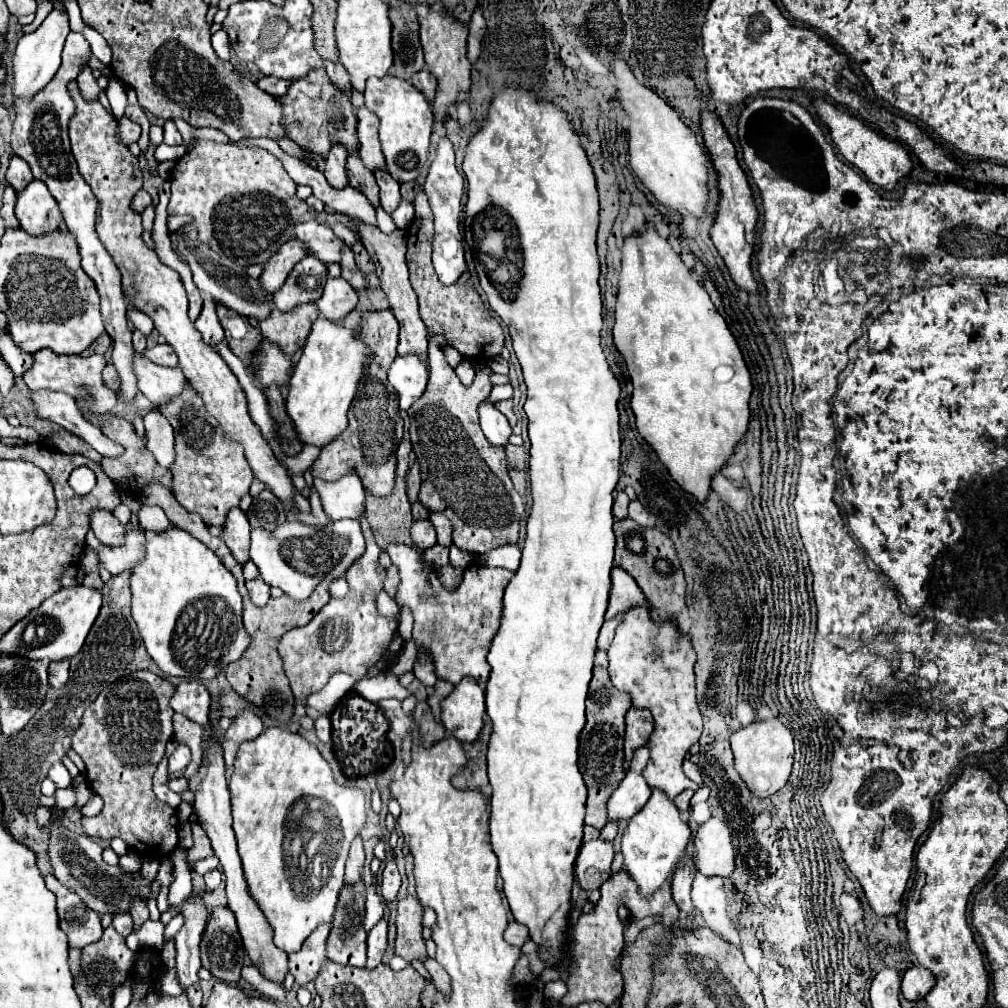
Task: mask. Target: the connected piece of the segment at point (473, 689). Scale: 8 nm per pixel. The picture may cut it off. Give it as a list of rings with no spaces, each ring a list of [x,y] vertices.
[[[473,677],[461,679],[441,701],[441,723],[461,743],[473,743],[483,727],[485,691]]]

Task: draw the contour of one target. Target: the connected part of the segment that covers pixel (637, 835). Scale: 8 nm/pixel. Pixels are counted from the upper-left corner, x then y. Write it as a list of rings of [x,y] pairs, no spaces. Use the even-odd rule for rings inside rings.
[[[651,789],[649,801],[629,821],[629,825],[623,833],[623,843],[621,843],[623,867],[635,879],[641,893],[645,893],[645,895],[655,893],[667,881],[667,877],[673,875],[681,855],[685,855],[689,835],[691,835],[691,829],[685,821],[681,821],[675,803],[671,799],[665,799],[663,791]]]

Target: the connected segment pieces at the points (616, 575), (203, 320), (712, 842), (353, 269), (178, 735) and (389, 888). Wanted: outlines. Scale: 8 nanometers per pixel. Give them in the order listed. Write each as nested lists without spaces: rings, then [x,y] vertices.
[[[613,567],[611,577],[613,577],[613,587],[611,587],[605,619],[613,619],[615,615],[619,615],[621,611],[625,611],[631,605],[645,603],[643,591],[639,589],[635,579],[627,571],[623,571],[621,567]]]
[[[205,299],[203,311],[201,311],[199,319],[195,321],[195,327],[201,333],[201,337],[205,339],[205,343],[209,343],[209,347],[217,349],[217,345],[223,341],[223,327],[221,327],[221,323],[217,319],[213,299]]]
[[[711,817],[709,821],[705,821],[699,827],[693,843],[697,849],[697,869],[703,875],[729,877],[733,873],[735,851],[731,845],[729,827],[721,819]]]
[[[343,245],[343,249],[341,249],[341,277],[349,283],[349,285],[353,285],[355,289],[361,289],[361,287],[365,287],[365,277],[361,275],[361,271],[357,269],[357,265],[355,265],[355,259],[353,259],[353,251],[351,251],[351,247],[349,245]]]
[[[180,713],[173,715],[173,727],[175,727],[173,737],[175,737],[180,744],[191,747],[192,762],[189,764],[189,767],[187,767],[187,771],[185,771],[185,779],[189,779],[189,777],[197,771],[197,767],[201,765],[203,754],[201,750],[203,727],[197,725],[197,723],[193,723],[193,721],[189,721],[187,717]]]
[[[387,861],[383,867],[383,873],[381,873],[381,897],[387,903],[395,901],[399,887],[401,887],[401,877],[399,877],[397,865],[395,865],[395,861]]]

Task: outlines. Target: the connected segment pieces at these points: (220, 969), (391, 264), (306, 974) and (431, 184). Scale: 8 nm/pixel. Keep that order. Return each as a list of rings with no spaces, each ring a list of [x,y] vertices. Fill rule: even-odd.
[[[213,907],[199,949],[201,965],[209,969],[213,977],[225,983],[237,983],[241,979],[245,949],[237,931],[235,915],[229,907]]]
[[[357,221],[359,225],[359,235],[361,235],[361,243],[365,245],[365,249],[369,251],[373,263],[375,263],[375,273],[381,281],[381,289],[385,291],[389,303],[391,303],[391,311],[395,315],[395,319],[399,321],[399,347],[397,353],[399,355],[407,355],[409,351],[417,353],[423,361],[427,359],[427,327],[419,317],[419,307],[417,307],[417,295],[409,283],[409,271],[407,271],[407,263],[405,263],[405,231],[397,229],[391,235],[381,233],[377,227],[373,225],[365,225],[361,221]]]
[[[319,925],[309,939],[305,939],[303,947],[297,953],[289,955],[289,971],[295,977],[295,983],[301,987],[309,981],[315,981],[321,963],[325,959],[325,941],[331,925]]]
[[[447,137],[439,141],[437,157],[429,167],[427,179],[425,179],[425,195],[429,197],[429,205],[435,213],[435,237],[433,237],[433,267],[437,271],[437,277],[451,283],[457,283],[457,279],[467,271],[465,263],[465,249],[463,249],[463,235],[459,231],[459,215],[461,215],[461,197],[463,197],[463,177],[455,169],[455,153],[453,145]]]

